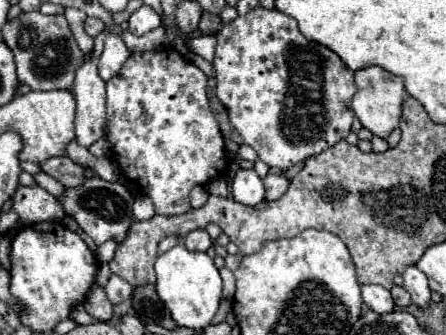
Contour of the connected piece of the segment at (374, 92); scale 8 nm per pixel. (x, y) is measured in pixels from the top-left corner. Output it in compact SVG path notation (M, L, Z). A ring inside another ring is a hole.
M368 66L368 68L362 68L356 72L356 86L358 86L358 92L352 98L352 110L354 110L356 118L372 134L386 140L388 134L398 126L398 120L402 114L402 102L404 102L404 94L406 94L404 80L400 76L386 72L380 66Z

